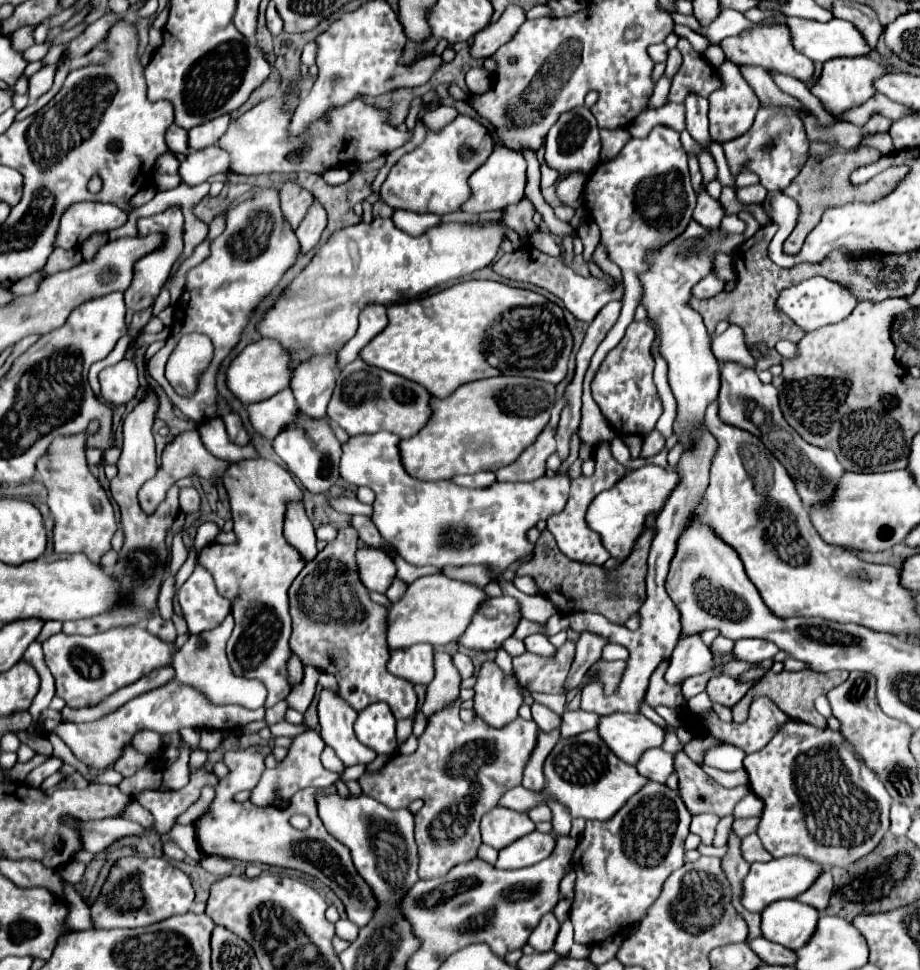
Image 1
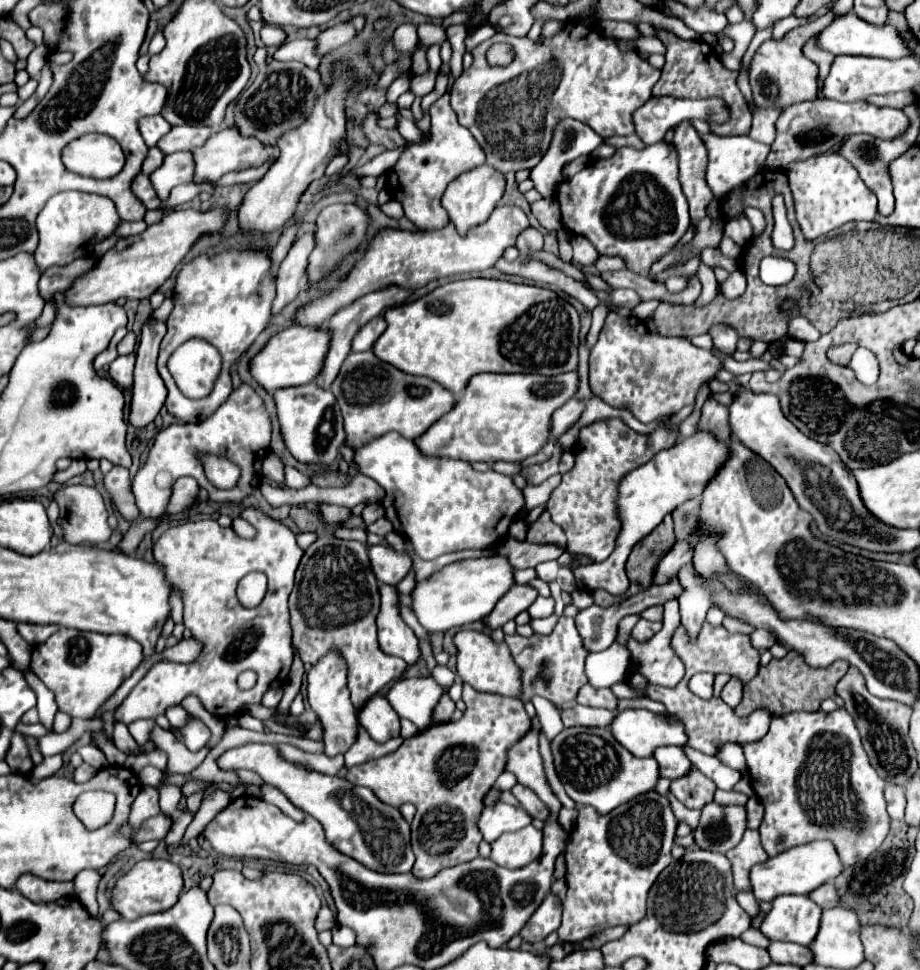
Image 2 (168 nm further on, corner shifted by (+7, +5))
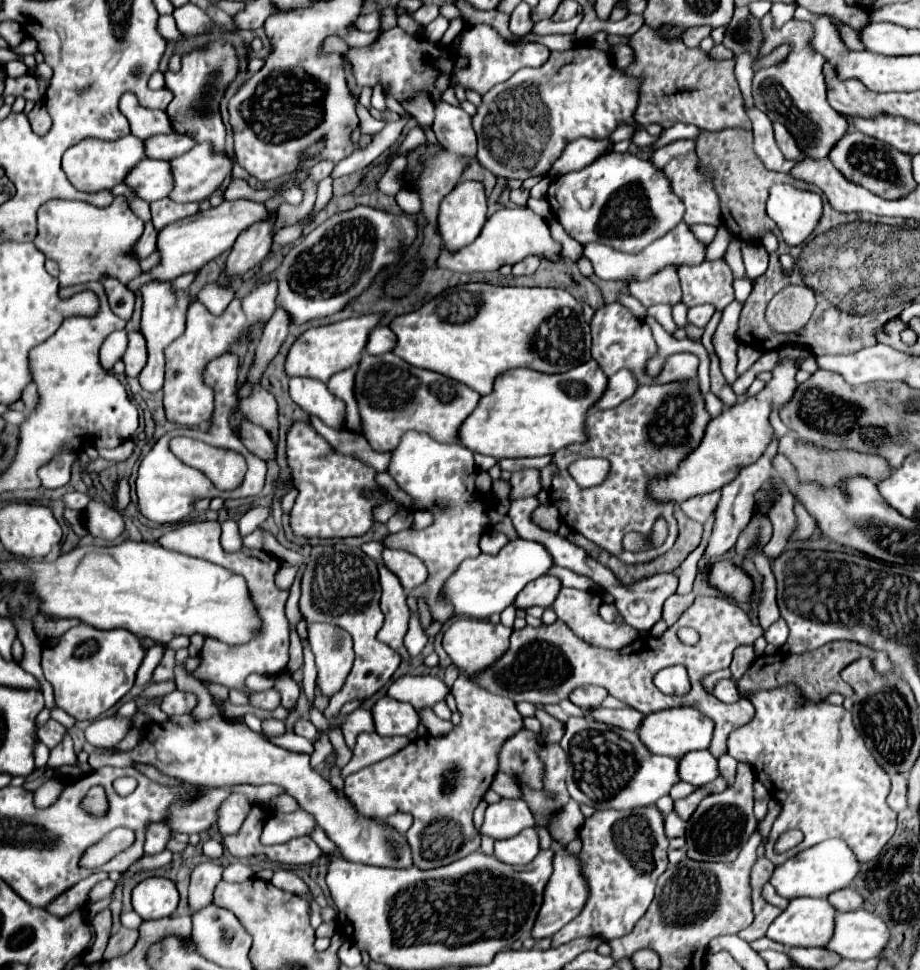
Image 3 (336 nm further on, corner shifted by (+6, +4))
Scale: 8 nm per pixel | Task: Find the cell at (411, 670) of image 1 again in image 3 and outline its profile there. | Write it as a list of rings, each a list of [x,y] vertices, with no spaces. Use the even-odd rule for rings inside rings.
[[[382,563],[378,565],[380,571],[380,585],[382,585],[382,613],[384,613],[384,627],[378,631],[378,639],[384,641],[386,645],[390,645],[396,653],[400,653],[400,657],[404,661],[410,659],[402,639],[408,631],[408,619],[410,619],[410,611],[406,605],[406,593],[404,587],[400,585],[398,577],[394,573],[390,573],[390,569],[386,569]]]

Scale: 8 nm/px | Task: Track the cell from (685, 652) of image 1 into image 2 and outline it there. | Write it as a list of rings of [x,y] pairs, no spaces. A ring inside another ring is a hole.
[[[691,564],[679,570],[679,582],[685,588],[685,592],[679,596],[681,626],[685,628],[689,640],[695,640],[697,630],[701,630],[701,624],[705,622],[705,614],[711,608],[709,592],[701,588],[699,582],[695,580],[695,568]]]

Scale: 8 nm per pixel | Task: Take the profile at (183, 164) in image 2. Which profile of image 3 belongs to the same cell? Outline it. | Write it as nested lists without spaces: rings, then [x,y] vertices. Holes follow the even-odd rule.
[[[142,159],[124,181],[136,197],[152,203],[156,199],[168,197],[172,191],[172,173],[170,163],[166,161],[154,161],[154,159]]]

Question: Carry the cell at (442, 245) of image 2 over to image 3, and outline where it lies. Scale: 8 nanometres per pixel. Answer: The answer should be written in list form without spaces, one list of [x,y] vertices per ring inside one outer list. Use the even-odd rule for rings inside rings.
[[[502,207],[486,221],[482,233],[476,237],[474,243],[470,243],[468,247],[464,247],[456,253],[442,251],[438,257],[438,267],[446,267],[450,271],[460,271],[460,273],[496,271],[506,263],[514,265],[530,255],[558,263],[558,261],[562,261],[562,245],[552,239],[548,223],[540,215],[536,215],[532,209],[528,209],[528,207],[514,207],[514,209]]]

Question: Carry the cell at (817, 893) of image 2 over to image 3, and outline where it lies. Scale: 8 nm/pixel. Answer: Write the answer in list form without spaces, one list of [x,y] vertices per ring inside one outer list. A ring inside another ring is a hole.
[[[846,887],[846,889],[840,889],[840,891],[834,891],[830,893],[828,901],[838,909],[838,911],[854,911],[854,909],[860,909],[862,907],[862,897],[856,889],[852,887]]]

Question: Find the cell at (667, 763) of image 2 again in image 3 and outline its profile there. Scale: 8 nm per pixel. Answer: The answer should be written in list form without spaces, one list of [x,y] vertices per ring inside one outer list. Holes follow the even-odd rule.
[[[694,751],[680,759],[680,779],[692,783],[694,787],[702,787],[720,777],[716,771],[714,755],[710,751]]]

